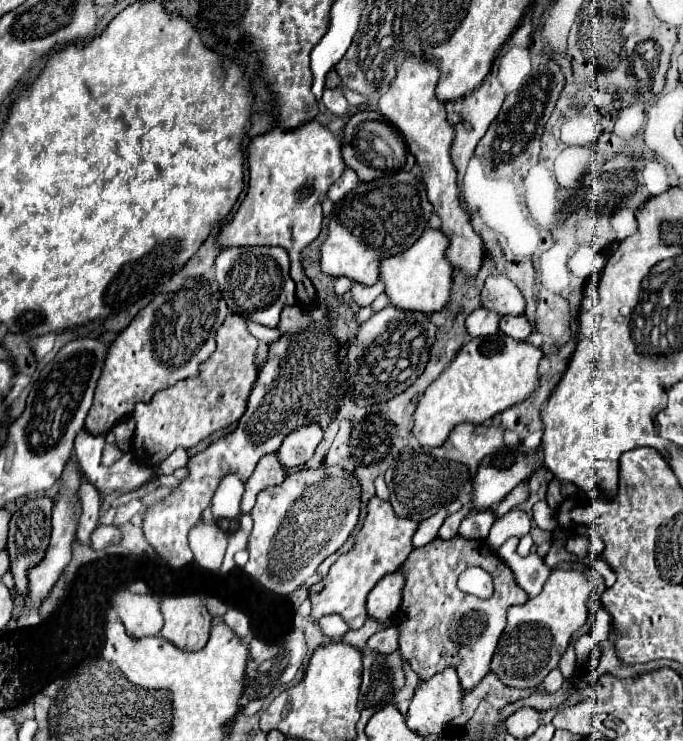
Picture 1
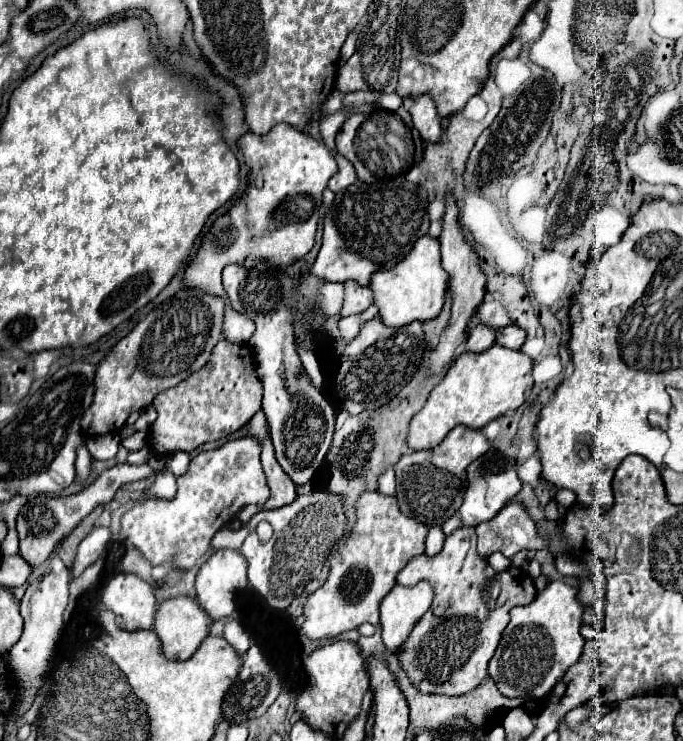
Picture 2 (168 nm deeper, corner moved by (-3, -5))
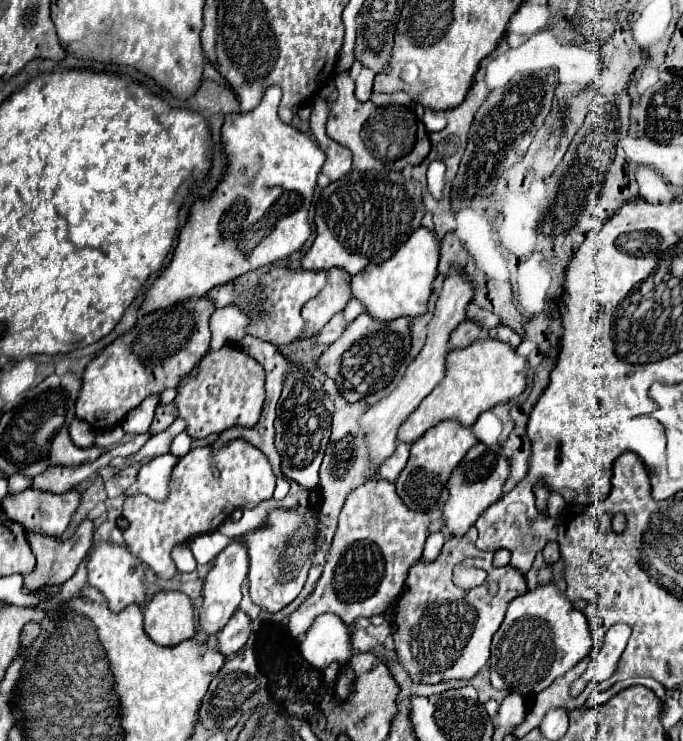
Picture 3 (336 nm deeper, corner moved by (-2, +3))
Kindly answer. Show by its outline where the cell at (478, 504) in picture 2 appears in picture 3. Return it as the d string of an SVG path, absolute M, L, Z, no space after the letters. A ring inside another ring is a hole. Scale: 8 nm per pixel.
M478 442L476 446L472 446L466 452L466 456L454 468L454 472L446 484L448 500L442 506L442 520L444 520L444 528L450 532L450 536L464 536L466 530L470 526L474 526L478 516L500 498L508 472L510 472L510 464L500 454L498 446L486 446L486 444Z

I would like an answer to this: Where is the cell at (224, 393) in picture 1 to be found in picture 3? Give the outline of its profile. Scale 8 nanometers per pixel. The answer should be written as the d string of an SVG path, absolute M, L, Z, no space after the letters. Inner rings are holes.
M226 344L204 356L200 374L186 378L184 384L180 384L174 402L178 406L178 416L188 422L186 432L192 438L220 434L232 426L252 428L256 426L264 404L264 370L254 358L236 346Z

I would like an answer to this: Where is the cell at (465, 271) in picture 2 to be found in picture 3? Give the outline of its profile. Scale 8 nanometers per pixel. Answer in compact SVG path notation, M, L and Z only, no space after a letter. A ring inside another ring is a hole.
M454 270L452 274L448 274L448 278L444 280L444 286L438 294L436 300L436 310L434 310L434 318L428 324L428 338L424 348L420 350L420 354L408 364L400 384L382 400L378 400L376 404L372 404L358 420L360 430L364 434L366 440L366 448L368 448L368 466L372 466L372 470L378 472L380 464L392 456L392 452L396 450L396 432L400 428L400 424L418 408L418 404L434 390L434 386L444 378L444 370L446 370L446 354L450 352L448 346L448 338L450 332L454 330L456 324L466 320L466 306L472 300L472 286L468 282L468 278L464 278L464 274L460 274L458 270Z

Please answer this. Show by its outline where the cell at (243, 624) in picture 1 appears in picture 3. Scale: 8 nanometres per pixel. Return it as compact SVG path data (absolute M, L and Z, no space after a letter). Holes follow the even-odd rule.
M238 610L230 622L224 626L224 630L218 634L218 652L224 658L234 656L238 650L244 648L244 644L248 642L252 632L252 624L250 624L250 616L242 610Z

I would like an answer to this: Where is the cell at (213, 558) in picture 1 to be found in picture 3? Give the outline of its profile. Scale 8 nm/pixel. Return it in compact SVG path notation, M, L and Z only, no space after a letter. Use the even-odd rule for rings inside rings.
M234 540L226 550L222 550L220 556L216 556L214 568L204 578L204 590L202 590L204 602L202 602L198 616L200 616L200 628L208 636L218 634L228 624L228 620L234 616L234 612L238 610L238 604L242 600L240 588L242 588L246 574L248 574L248 548L240 540Z

